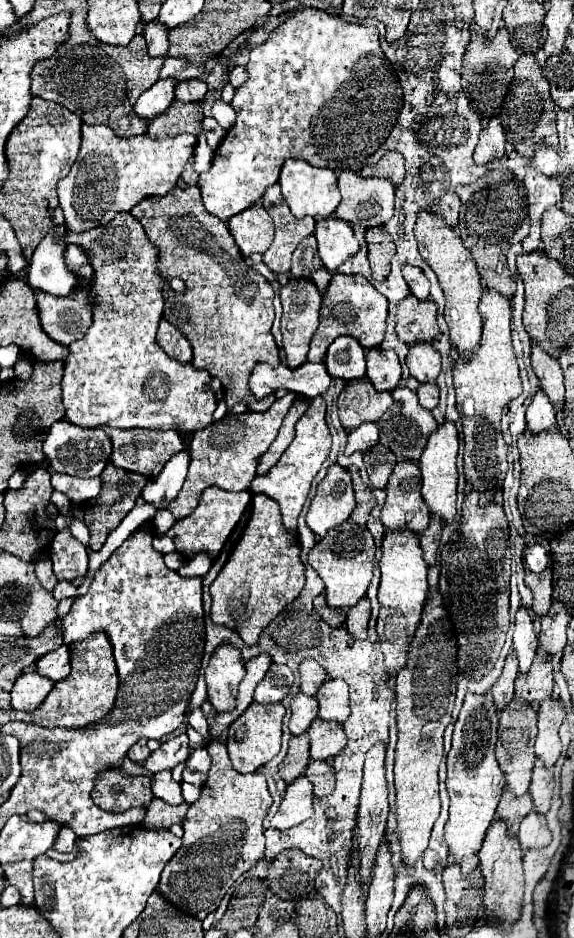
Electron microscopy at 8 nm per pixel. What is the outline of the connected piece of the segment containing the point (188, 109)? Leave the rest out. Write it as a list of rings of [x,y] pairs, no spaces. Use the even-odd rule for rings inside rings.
[[[174,101],[166,109],[166,113],[150,121],[146,135],[150,135],[152,139],[176,137],[180,133],[196,135],[196,131],[200,131],[200,123],[198,123],[200,117],[202,117],[202,109],[198,103]]]

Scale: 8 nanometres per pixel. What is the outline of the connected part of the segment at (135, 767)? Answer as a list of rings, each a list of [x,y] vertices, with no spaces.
[[[124,757],[122,759],[122,763],[120,763],[120,767],[118,767],[122,773],[126,773],[126,775],[146,775],[146,777],[150,777],[150,779],[154,779],[154,773],[150,773],[144,765],[138,765],[138,763],[134,763],[134,761],[130,761],[128,757]]]

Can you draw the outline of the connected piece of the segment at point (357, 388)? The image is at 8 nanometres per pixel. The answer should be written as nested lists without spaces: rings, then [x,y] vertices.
[[[370,379],[348,381],[338,395],[338,417],[346,431],[360,427],[362,423],[378,421],[384,411],[392,405],[392,395],[388,391],[378,393]]]

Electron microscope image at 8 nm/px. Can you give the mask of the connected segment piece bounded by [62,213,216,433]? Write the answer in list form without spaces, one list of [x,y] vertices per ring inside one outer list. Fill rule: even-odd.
[[[118,213],[110,223],[76,233],[66,231],[64,243],[74,243],[86,253],[94,277],[90,285],[90,297],[94,305],[92,325],[80,341],[70,345],[70,355],[64,365],[62,379],[62,403],[66,407],[66,419],[80,427],[146,427],[146,429],[174,429],[178,433],[192,433],[212,423],[216,409],[214,395],[206,391],[210,375],[194,369],[190,363],[182,365],[170,359],[156,343],[156,329],[162,319],[162,287],[166,279],[158,271],[158,251],[148,239],[142,223],[130,213]]]

